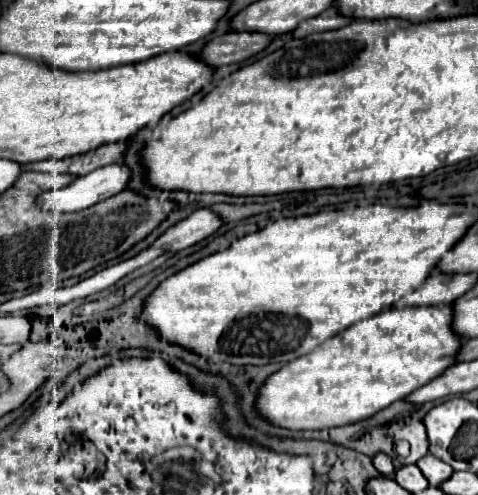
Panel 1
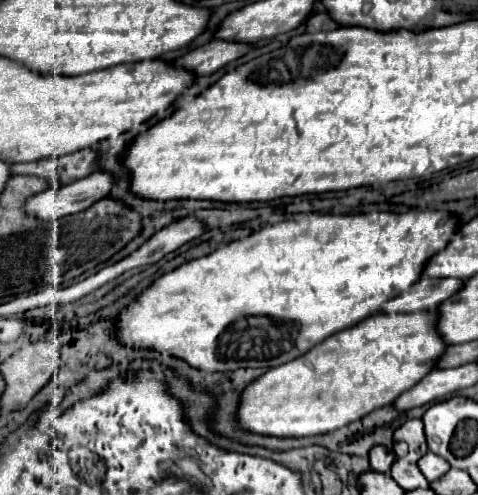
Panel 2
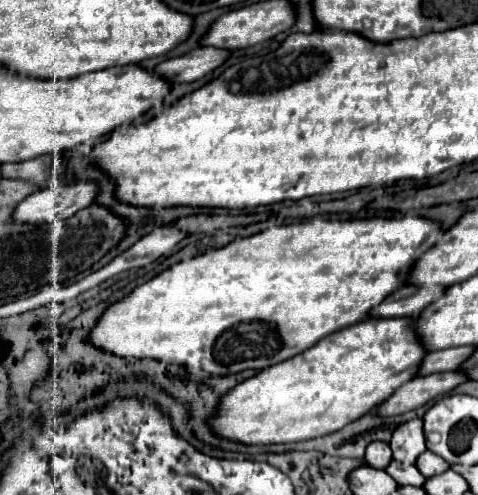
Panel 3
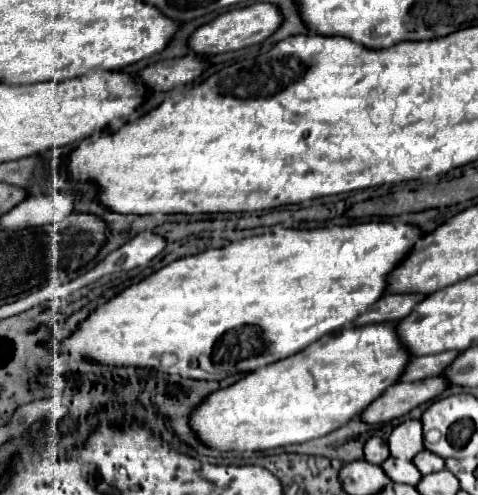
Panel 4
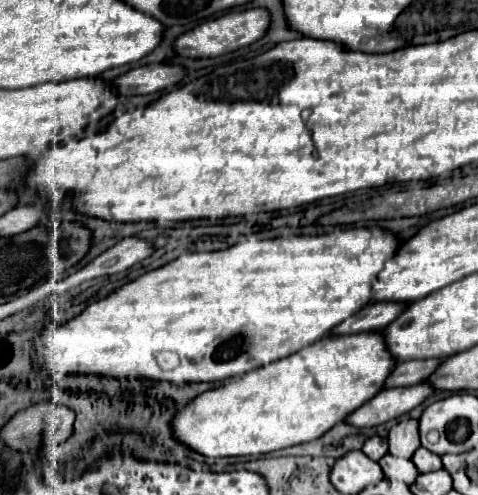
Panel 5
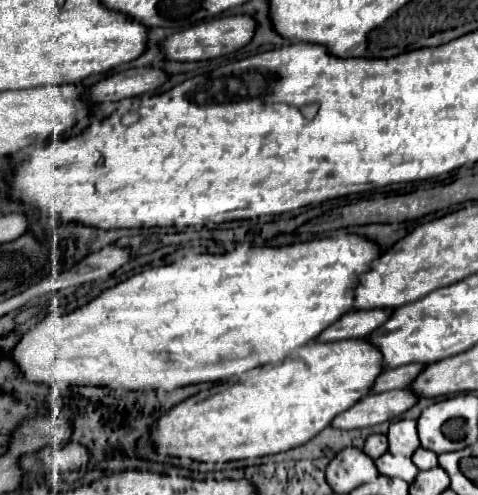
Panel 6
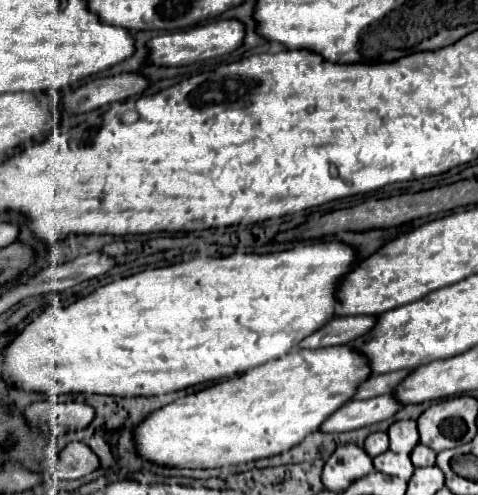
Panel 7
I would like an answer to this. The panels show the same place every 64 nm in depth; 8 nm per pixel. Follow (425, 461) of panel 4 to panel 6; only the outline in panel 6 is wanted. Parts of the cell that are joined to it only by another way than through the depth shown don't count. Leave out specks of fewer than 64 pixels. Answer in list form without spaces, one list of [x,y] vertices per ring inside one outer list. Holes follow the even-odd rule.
[[[418,448],[412,456],[412,462],[418,466],[418,470],[430,470],[430,468],[438,466],[438,456],[432,450]]]

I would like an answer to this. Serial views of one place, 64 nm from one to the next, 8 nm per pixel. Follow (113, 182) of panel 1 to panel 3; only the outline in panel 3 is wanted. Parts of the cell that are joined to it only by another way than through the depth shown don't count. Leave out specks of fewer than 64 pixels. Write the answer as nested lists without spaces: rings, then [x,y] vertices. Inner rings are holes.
[[[80,180],[68,186],[44,188],[22,200],[14,212],[16,222],[30,224],[52,224],[56,220],[66,220],[78,210],[88,208],[100,194],[100,184],[96,180]]]

